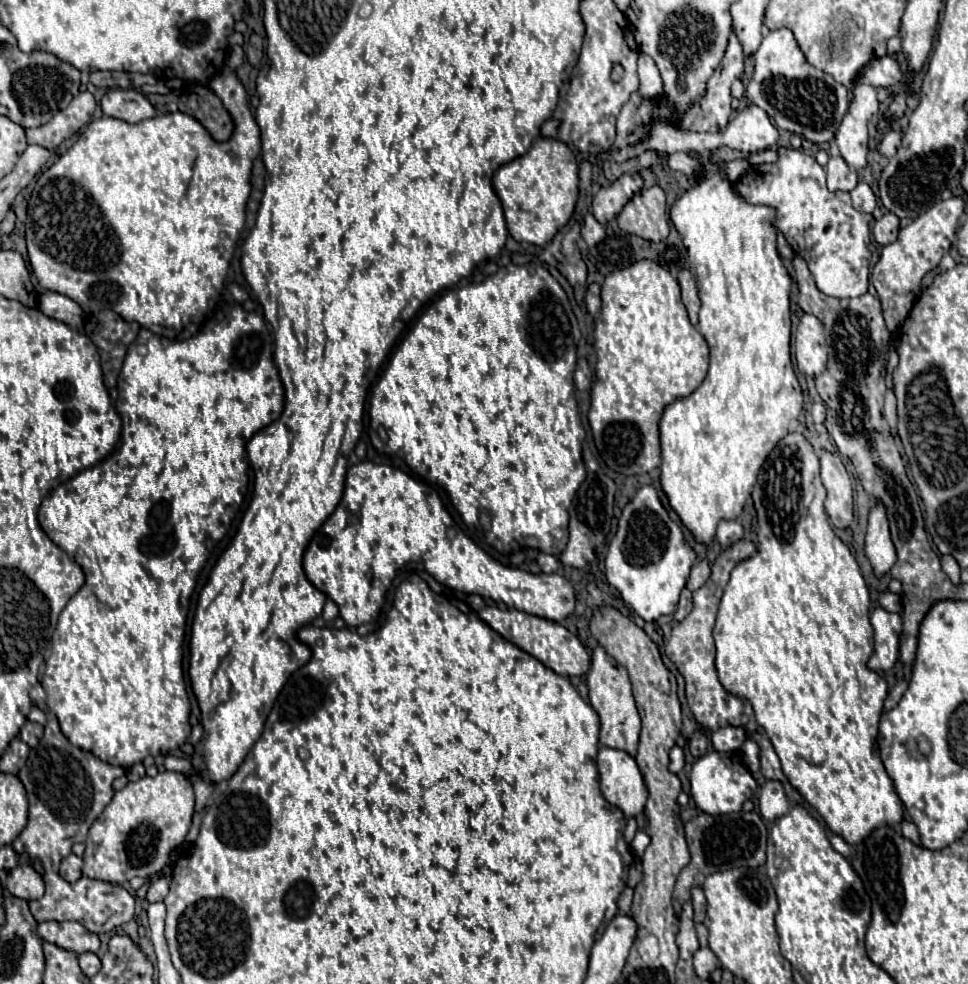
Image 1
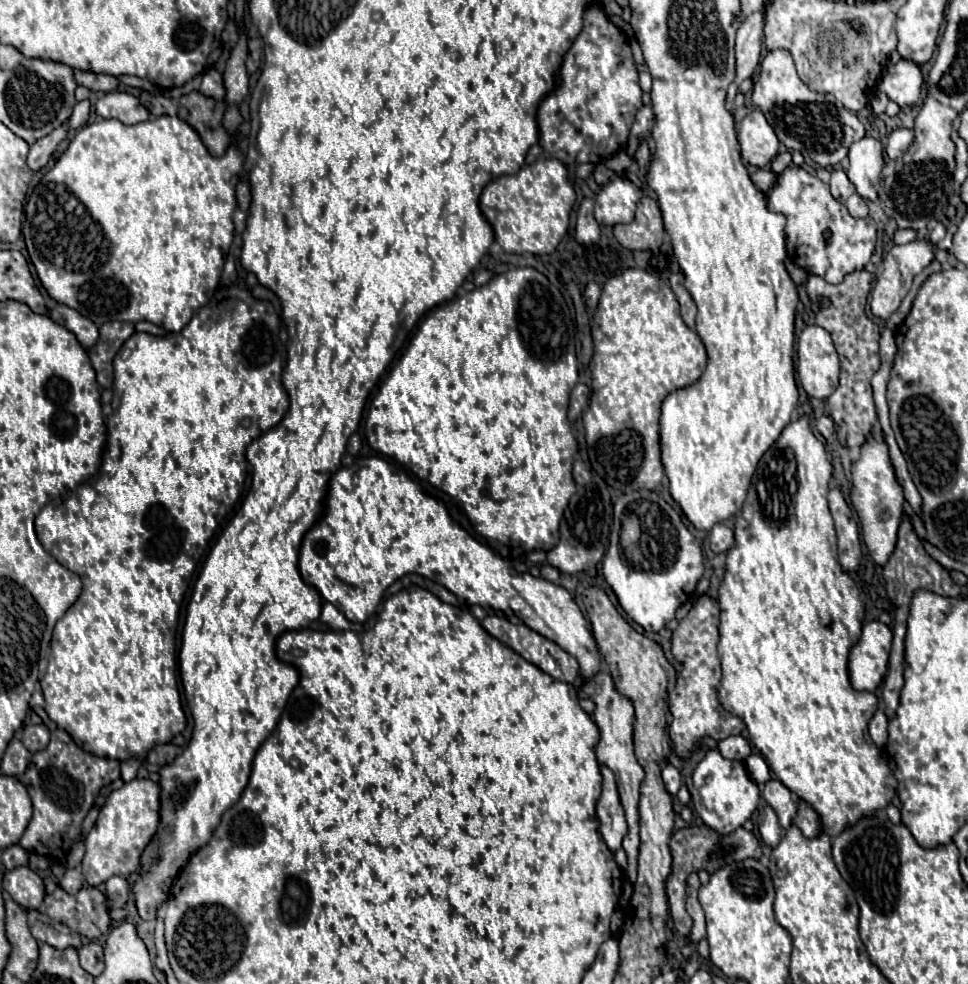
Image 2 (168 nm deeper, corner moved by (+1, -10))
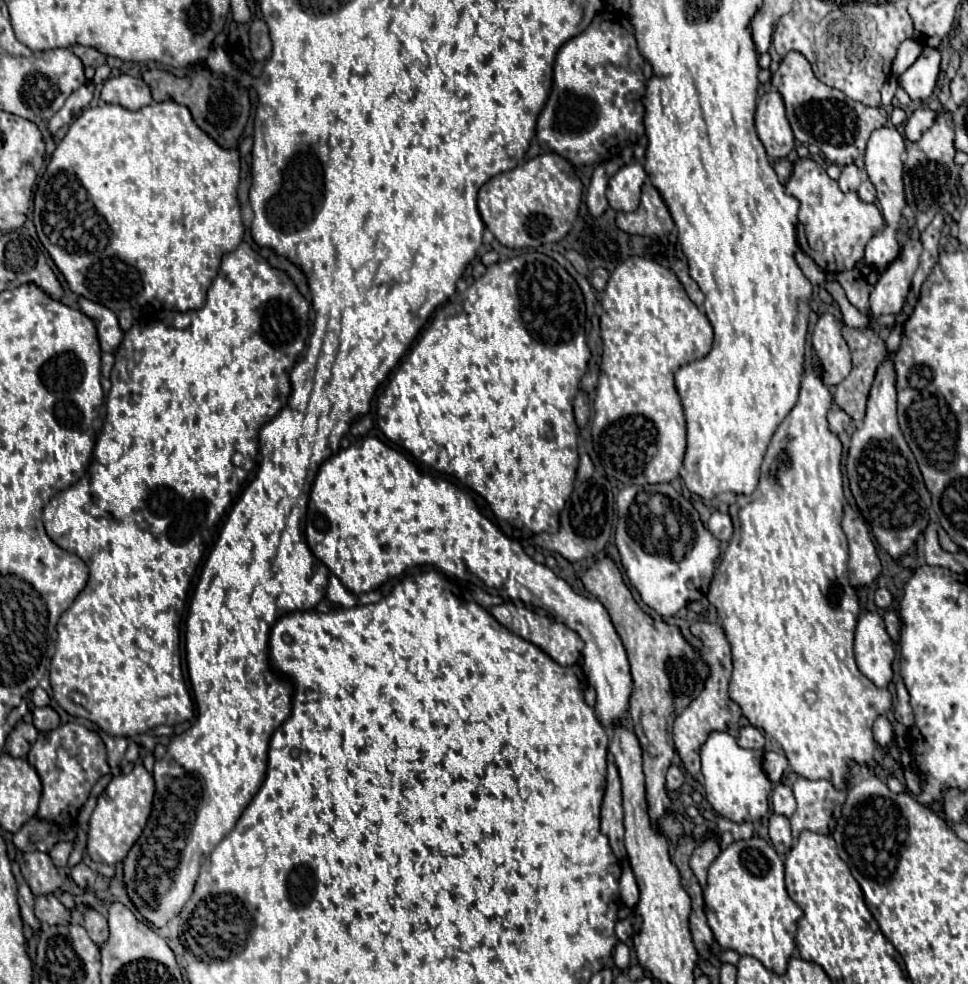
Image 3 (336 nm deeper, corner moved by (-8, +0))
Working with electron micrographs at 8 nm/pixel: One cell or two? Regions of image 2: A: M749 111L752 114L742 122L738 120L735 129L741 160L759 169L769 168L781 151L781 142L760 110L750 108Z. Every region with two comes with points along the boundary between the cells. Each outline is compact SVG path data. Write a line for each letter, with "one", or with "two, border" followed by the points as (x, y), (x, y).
A: one

